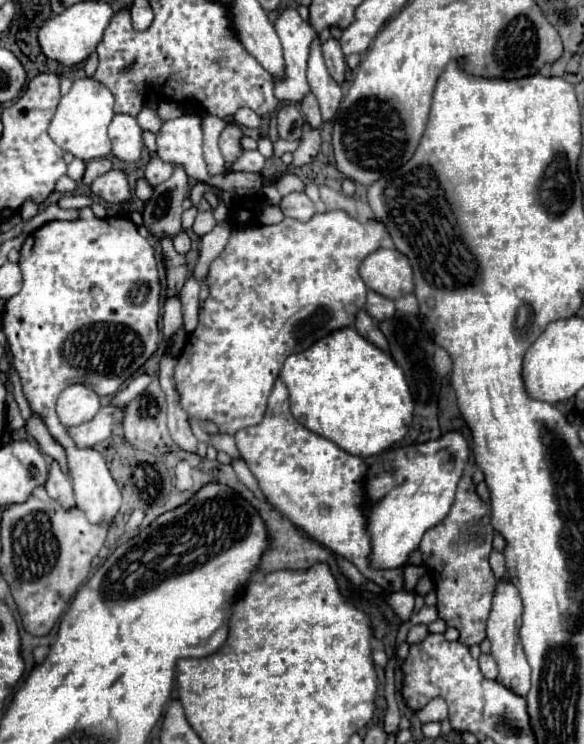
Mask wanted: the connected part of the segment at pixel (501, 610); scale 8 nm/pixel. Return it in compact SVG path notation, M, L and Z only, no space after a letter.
M509 579L499 581L497 589L495 589L495 597L493 597L493 609L491 609L491 615L487 621L487 639L491 641L491 655L495 657L497 667L499 667L497 681L501 685L505 685L507 689L511 689L513 693L519 693L521 697L525 697L531 687L531 683L529 683L531 667L527 663L527 657L525 657L525 651L523 651L521 639L519 639L521 613L523 613L523 605L521 605L517 587Z

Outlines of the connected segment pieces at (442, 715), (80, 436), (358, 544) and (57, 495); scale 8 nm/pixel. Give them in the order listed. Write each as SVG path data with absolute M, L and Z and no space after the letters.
M437 697L437 699L429 701L421 711L417 711L417 717L421 723L429 723L429 721L441 723L443 719L447 719L447 703L441 697Z
M105 405L91 421L79 427L69 427L67 431L79 449L87 449L87 447L95 447L97 443L109 439L113 431L113 423L121 419L123 419L123 409Z
M275 381L275 405L269 405L265 419L259 425L241 429L235 435L237 449L251 473L257 477L267 501L287 515L287 519L307 531L307 535L349 559L367 579L381 585L385 591L403 591L403 567L393 571L377 571L369 567L371 541L367 535L367 519L363 511L363 477L365 463L339 449L333 441L315 435L301 427L289 411L289 393L283 381Z
M55 461L51 465L51 469L49 469L49 479L45 483L45 491L49 493L51 499L59 501L59 505L63 505L63 509L75 507L73 485L71 485L69 477L59 469L59 463L55 463Z

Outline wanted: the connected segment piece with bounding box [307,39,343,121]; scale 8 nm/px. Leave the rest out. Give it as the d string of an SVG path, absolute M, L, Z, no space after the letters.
M315 39L311 43L311 57L309 57L309 67L307 67L307 81L311 85L311 91L315 93L319 101L319 109L323 115L323 121L331 121L339 109L339 103L343 99L341 87L331 79L323 55L321 55L321 43Z

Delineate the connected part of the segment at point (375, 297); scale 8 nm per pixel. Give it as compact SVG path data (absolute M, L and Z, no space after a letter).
M369 291L367 293L367 305L365 305L365 309L367 309L367 313L371 313L373 319L383 321L383 319L393 317L393 313L395 313L395 301L391 301L391 299L375 293L375 291Z

